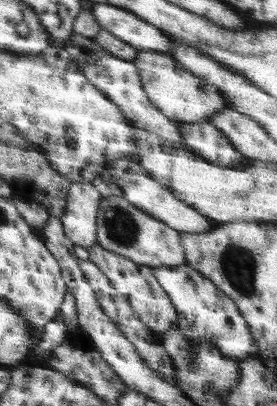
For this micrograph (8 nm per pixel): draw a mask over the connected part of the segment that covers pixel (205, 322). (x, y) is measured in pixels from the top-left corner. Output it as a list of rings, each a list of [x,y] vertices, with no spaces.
[[[188,264],[178,267],[158,267],[153,273],[162,289],[169,294],[177,310],[177,329],[190,340],[205,337],[221,350],[222,355],[232,359],[253,357],[259,347],[255,342],[249,323],[237,308],[235,301],[219,289],[218,285]]]

